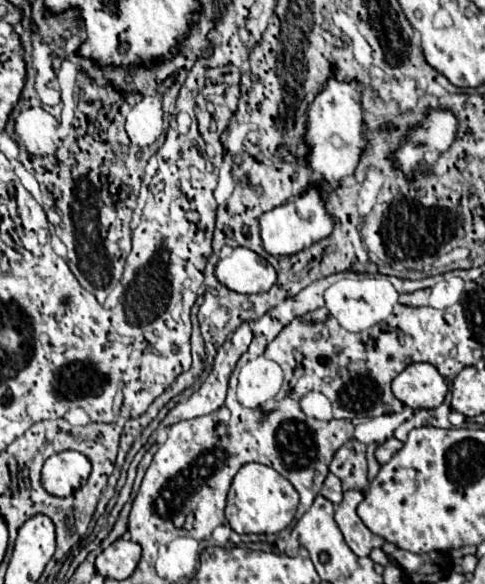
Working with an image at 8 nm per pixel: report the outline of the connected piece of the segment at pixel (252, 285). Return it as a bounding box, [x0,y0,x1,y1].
[215,247,277,295]

